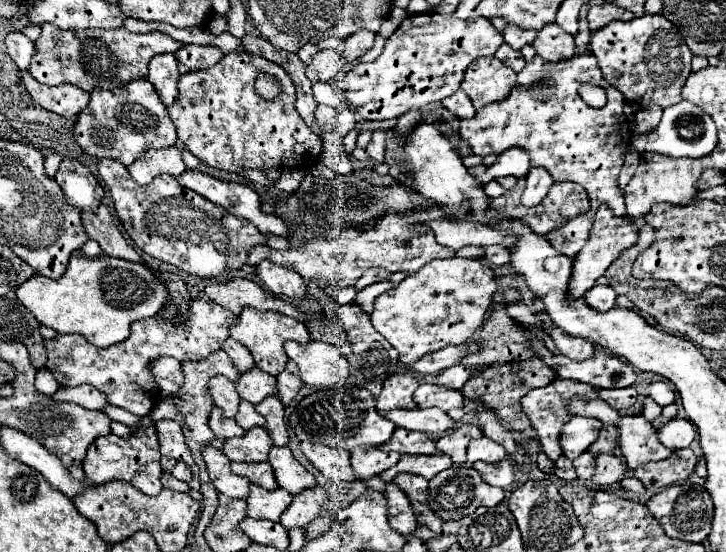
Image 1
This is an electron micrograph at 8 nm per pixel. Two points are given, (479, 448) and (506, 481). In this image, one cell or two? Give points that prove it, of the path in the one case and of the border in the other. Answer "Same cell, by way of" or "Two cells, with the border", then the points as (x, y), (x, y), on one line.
Two cells, with the border (472, 467), (472, 465), (474, 465), (474, 463), (477, 463), (478, 461), (483, 461), (484, 463), (489, 464), (496, 464), (508, 457)

